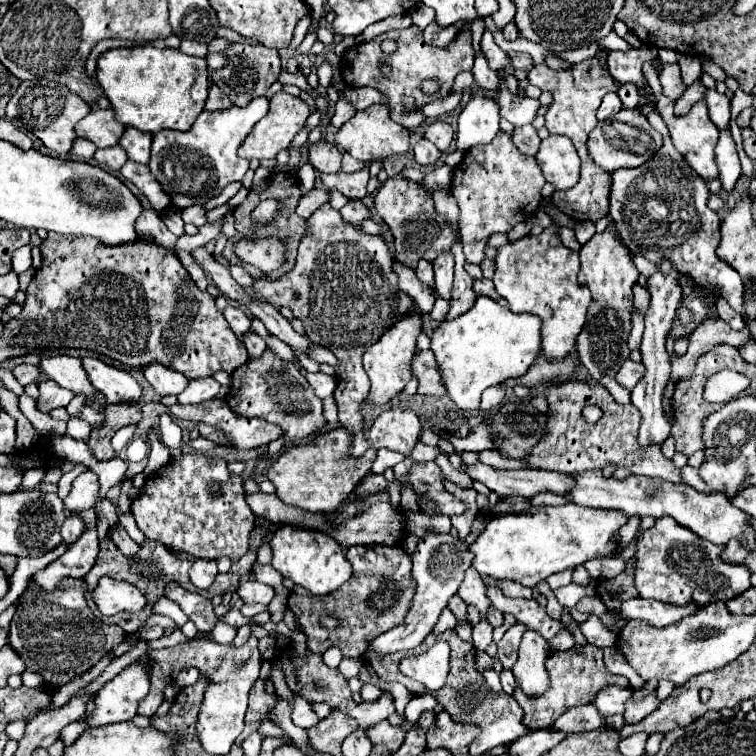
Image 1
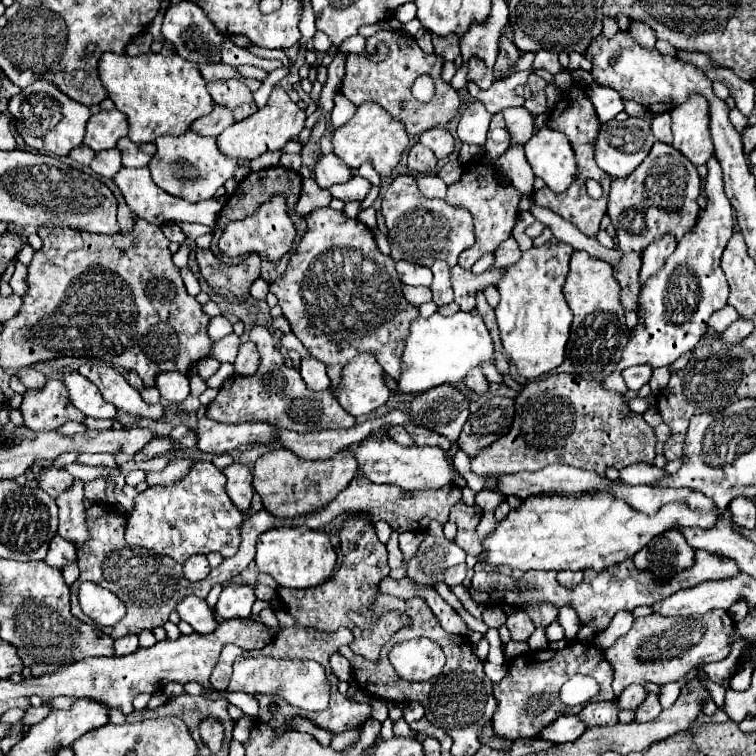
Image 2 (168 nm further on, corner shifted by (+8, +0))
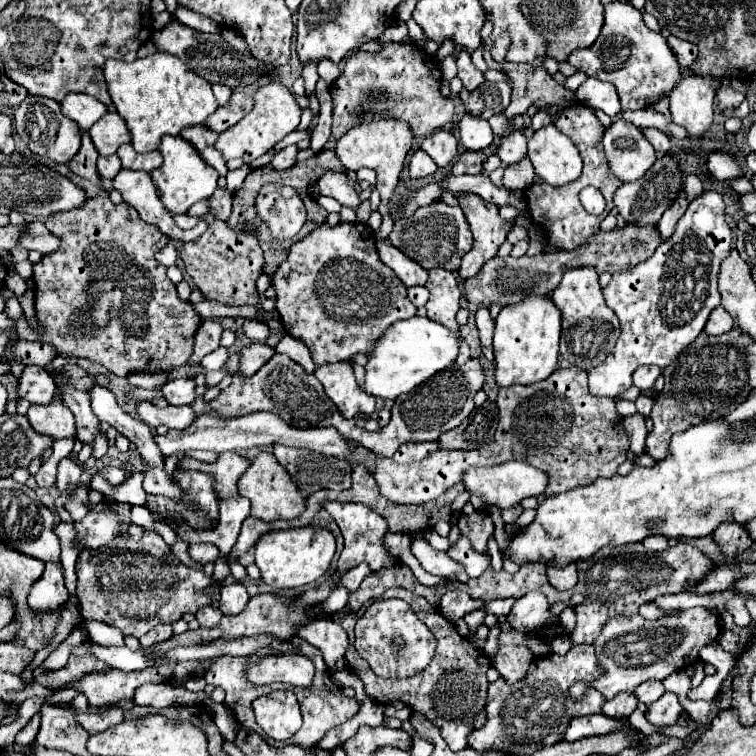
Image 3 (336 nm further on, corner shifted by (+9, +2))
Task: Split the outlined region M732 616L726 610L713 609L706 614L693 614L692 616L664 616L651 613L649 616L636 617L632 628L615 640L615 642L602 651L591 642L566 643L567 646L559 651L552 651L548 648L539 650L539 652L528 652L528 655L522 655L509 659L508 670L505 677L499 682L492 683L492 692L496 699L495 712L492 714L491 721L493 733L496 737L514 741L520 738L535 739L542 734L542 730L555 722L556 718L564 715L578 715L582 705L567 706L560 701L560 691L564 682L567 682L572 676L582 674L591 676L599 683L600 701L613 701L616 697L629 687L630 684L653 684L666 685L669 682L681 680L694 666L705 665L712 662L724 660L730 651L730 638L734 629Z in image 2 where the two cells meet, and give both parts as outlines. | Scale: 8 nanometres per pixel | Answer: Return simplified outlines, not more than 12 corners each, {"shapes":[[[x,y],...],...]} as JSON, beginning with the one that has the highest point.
{"shapes":[[[726,610],[651,613],[603,651],[616,697],[724,660]],[[591,642],[509,659],[492,683],[496,737],[535,739],[582,705],[564,682],[591,676],[613,701],[614,671]]]}

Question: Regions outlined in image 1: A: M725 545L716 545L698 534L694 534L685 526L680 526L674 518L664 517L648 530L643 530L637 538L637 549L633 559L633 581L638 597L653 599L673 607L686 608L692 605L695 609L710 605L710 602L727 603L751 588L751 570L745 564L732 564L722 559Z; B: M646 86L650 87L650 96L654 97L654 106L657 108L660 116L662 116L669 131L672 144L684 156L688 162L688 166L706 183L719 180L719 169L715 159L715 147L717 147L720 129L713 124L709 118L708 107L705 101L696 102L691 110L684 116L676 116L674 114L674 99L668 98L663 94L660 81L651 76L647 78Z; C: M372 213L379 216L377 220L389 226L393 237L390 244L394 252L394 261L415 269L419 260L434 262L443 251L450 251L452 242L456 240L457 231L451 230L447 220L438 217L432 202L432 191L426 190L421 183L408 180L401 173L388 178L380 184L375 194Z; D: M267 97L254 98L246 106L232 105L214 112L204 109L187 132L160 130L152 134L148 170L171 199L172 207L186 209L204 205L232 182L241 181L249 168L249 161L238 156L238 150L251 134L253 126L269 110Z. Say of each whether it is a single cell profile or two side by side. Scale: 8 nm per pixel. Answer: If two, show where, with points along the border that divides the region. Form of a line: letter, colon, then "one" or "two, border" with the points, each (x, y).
A: one
B: one
C: one
D: one

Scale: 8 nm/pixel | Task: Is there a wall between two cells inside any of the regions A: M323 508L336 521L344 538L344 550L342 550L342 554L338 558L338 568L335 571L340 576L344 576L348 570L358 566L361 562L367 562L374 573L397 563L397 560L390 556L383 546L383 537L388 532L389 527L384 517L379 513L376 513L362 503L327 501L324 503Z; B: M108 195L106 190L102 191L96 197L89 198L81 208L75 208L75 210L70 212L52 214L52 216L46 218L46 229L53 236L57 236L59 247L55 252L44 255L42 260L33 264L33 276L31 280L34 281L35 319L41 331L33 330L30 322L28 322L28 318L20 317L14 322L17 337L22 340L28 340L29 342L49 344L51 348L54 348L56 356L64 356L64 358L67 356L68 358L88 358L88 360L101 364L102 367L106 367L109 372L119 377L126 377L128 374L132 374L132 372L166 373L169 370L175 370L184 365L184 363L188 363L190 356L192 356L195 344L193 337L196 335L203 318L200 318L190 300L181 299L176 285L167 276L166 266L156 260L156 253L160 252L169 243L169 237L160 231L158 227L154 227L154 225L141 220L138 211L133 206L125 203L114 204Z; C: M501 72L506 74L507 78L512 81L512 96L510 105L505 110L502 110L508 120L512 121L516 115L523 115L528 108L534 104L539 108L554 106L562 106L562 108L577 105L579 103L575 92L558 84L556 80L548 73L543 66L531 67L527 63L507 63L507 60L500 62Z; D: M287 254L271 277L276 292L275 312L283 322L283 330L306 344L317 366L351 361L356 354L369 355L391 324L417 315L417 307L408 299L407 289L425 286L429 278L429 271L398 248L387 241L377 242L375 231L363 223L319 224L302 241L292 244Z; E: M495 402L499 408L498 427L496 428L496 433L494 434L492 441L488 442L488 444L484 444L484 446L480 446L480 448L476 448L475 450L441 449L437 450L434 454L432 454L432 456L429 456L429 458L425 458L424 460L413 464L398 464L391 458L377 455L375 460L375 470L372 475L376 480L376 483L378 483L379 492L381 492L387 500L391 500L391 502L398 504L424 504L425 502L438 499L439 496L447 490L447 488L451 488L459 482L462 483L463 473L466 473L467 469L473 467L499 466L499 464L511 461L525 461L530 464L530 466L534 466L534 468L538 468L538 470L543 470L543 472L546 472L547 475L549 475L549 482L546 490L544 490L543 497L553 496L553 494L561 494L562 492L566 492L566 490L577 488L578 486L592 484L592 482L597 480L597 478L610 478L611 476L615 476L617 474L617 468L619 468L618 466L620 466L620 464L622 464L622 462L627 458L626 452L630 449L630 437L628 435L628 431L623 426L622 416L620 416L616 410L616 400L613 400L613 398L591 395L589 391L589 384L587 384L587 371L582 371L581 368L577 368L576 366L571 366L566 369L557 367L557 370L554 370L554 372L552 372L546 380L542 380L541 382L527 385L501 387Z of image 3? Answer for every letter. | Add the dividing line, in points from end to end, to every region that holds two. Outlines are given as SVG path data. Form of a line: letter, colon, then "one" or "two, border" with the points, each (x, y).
A: one
B: one
C: one
D: two, border (378, 242), (376, 248), (379, 259), (393, 272), (406, 289)
E: one

